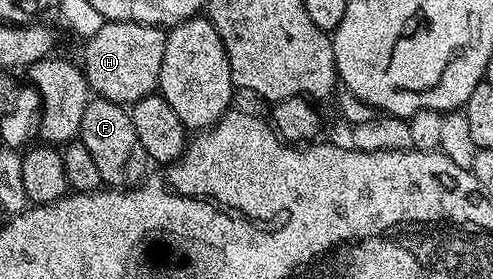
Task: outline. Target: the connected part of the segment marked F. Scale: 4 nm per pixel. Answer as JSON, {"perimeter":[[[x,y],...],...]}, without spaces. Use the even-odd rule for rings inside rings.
{"perimeter":[[[105,98],[90,99],[83,112],[79,140],[90,149],[104,185],[126,189],[138,185],[144,179],[149,159],[142,144],[139,143],[139,136],[135,133],[135,126],[131,122],[126,107],[119,106]]]}

